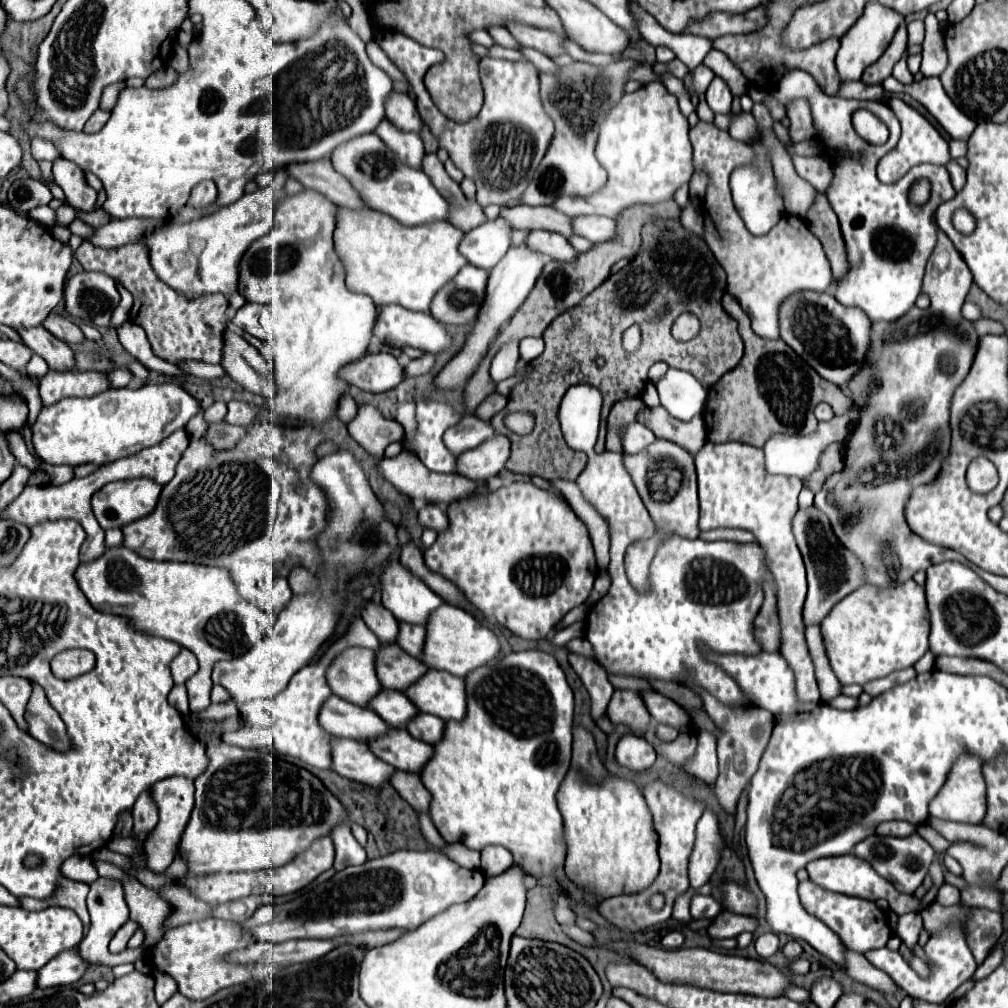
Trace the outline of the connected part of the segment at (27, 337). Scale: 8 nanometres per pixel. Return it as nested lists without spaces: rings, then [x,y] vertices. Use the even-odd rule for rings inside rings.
[[[43,326],[41,328],[19,328],[17,334],[21,340],[39,356],[43,356],[53,370],[69,370],[73,366],[73,352],[71,348],[47,332]]]

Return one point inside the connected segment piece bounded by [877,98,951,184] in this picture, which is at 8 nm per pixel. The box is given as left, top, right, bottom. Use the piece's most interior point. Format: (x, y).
(920, 142)

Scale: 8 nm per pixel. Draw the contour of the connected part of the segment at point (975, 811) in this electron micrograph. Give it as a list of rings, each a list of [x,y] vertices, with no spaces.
[[[965,754],[957,760],[953,766],[945,786],[941,792],[931,800],[929,814],[939,820],[953,820],[953,822],[969,822],[969,824],[981,824],[987,814],[987,798],[985,798],[985,778],[981,774],[981,762],[979,758]]]

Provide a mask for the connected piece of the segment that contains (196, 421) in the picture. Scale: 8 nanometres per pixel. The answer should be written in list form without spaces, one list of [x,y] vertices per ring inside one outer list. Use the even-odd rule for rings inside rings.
[[[195,416],[189,424],[187,424],[187,432],[189,432],[189,436],[191,438],[201,438],[203,436],[203,428],[205,428],[205,424],[203,424],[205,420],[203,420],[203,416]]]

